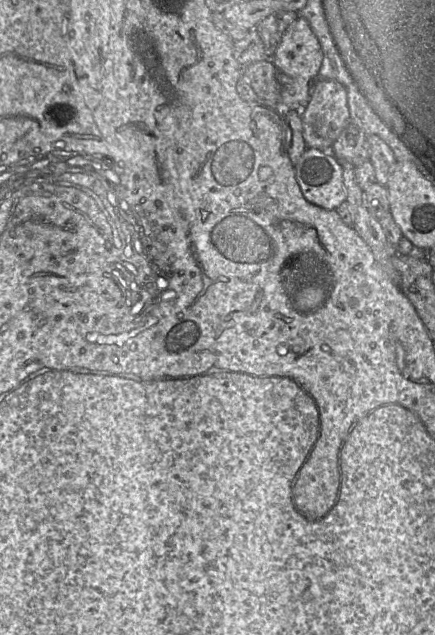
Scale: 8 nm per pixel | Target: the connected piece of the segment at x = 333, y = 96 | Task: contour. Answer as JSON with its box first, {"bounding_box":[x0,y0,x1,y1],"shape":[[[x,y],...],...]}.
{"bounding_box":[300,80,350,150],"shape":[[[318,80],[300,112],[307,147],[330,150],[350,123],[347,91],[335,80]]]}

